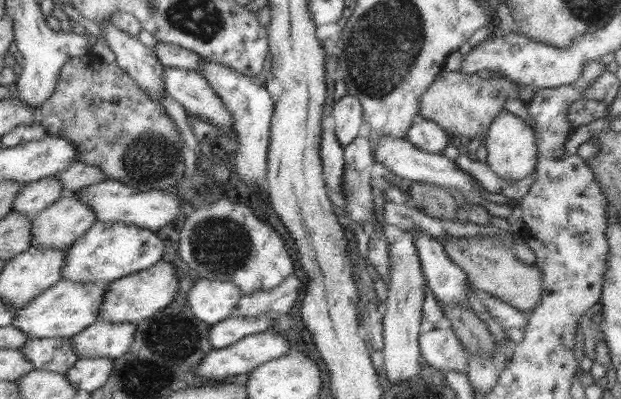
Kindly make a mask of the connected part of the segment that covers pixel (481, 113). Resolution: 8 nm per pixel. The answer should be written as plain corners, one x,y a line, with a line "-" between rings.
443,69
433,85
426,90
421,97
421,117
425,120
434,121
445,132
468,137
470,140
479,140
481,143
487,138
491,121
498,117
498,114
506,110
506,97
521,99
519,85
509,77
496,75
489,80
482,81
477,75
464,75
459,71
451,72

